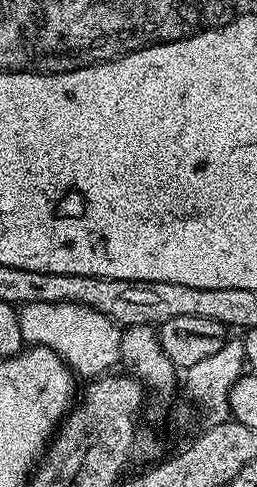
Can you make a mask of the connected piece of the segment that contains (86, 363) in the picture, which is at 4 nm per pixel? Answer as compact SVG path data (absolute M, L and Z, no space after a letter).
M23 302L17 307L20 336L27 347L46 346L66 361L75 375L93 380L119 365L122 330L104 312L83 302Z

